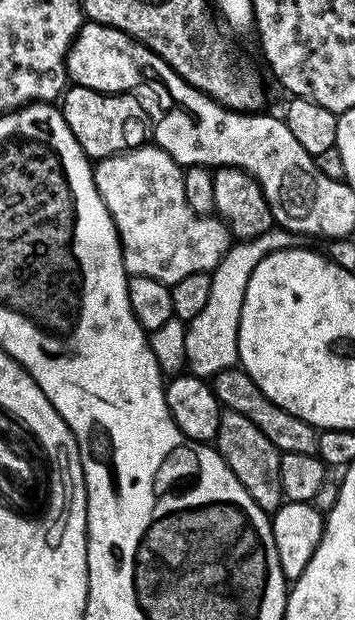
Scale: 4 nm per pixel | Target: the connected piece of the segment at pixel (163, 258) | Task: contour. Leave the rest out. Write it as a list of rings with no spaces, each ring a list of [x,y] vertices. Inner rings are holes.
[[[157,145],[133,147],[112,157],[104,157],[93,164],[96,189],[116,225],[122,243],[122,260],[127,276],[152,277],[172,285],[178,281],[178,179],[184,168]]]

